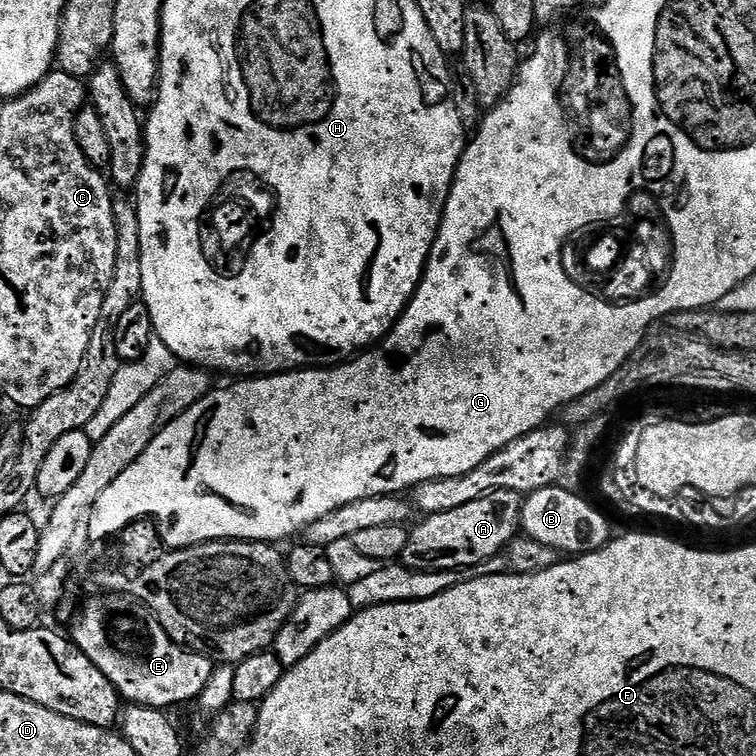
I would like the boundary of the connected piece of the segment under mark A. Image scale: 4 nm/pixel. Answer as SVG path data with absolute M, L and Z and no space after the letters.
M494 490L484 492L478 498L466 502L466 506L458 506L455 510L446 510L446 514L424 516L421 524L409 531L406 548L402 550L399 563L414 571L454 571L459 568L472 567L492 556L499 556L507 549L511 540L516 539L521 531L520 519L524 496L514 490Z

